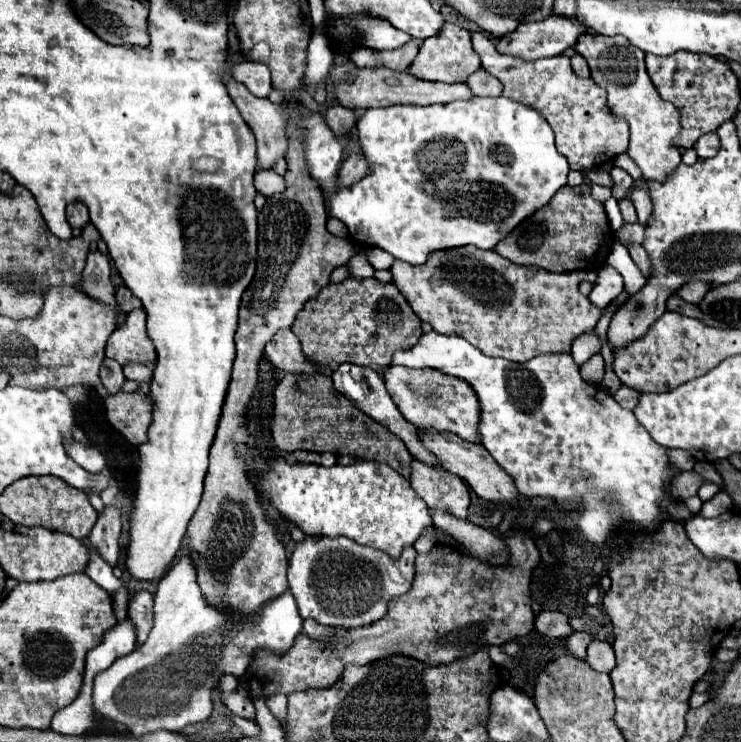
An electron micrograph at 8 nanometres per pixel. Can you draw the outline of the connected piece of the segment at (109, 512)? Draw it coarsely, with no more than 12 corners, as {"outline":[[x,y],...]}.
{"outline":[[106,506],[90,544],[116,566],[120,506]]}

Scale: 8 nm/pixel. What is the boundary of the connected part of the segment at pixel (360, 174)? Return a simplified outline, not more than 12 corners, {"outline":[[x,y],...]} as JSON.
{"outline":[[352,154],[340,166],[340,186],[352,186],[368,174],[364,156]]}

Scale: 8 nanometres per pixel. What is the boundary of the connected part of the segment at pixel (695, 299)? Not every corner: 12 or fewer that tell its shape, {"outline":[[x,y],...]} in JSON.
{"outline":[[688,282],[676,294],[684,302],[698,304],[710,286]]}

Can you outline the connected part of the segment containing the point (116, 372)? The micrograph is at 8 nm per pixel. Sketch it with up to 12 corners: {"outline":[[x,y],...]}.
{"outline":[[104,360],[100,380],[110,394],[124,384],[122,366]]}

